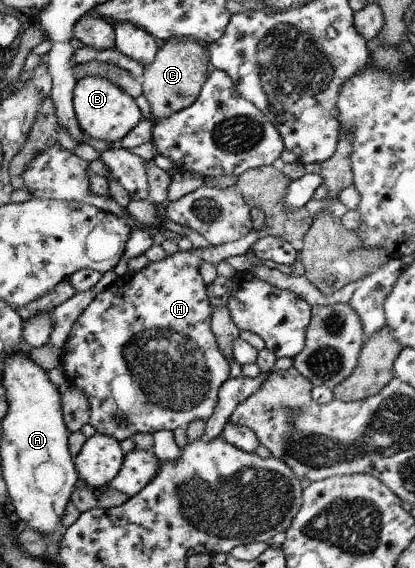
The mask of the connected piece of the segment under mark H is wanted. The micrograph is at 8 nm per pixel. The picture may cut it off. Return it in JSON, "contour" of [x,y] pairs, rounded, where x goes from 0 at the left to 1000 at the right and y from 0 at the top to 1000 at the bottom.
{"contour":[[[605,405],[600,414],[583,417],[564,426],[552,426],[530,433],[508,433],[496,438],[460,438],[448,444],[422,444],[417,449],[402,449],[398,456],[386,461],[364,461],[359,468],[330,477],[330,481],[304,479],[292,486],[282,486],[253,512],[236,516],[224,525],[224,530],[195,549],[190,562],[176,570],[171,590],[161,604],[157,604],[149,620],[149,644],[159,657],[161,671],[176,674],[188,681],[217,710],[217,739],[214,746],[224,748],[234,764],[253,764],[255,768],[280,773],[284,778],[299,773],[316,773],[318,766],[328,762],[371,764],[383,757],[412,757],[429,752],[448,754],[460,741],[470,738],[489,738],[499,741],[516,725],[525,706],[528,683],[542,671],[552,667],[552,636],[533,621],[530,611],[523,604],[523,595],[506,574],[508,542],[504,523],[499,521],[492,491],[482,482],[482,463],[504,461],[513,467],[525,467],[533,460],[564,449],[595,447],[602,435],[634,414],[627,405],[617,408]]]}

